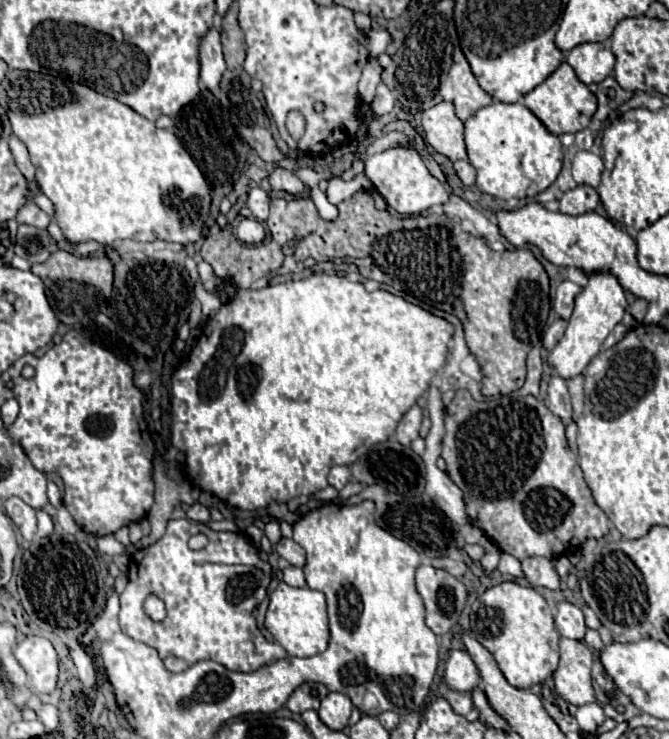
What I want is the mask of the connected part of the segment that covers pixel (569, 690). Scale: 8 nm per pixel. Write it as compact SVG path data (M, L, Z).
M560 638L560 664L554 672L554 682L556 692L566 702L582 706L596 700L590 678L592 662L594 654L584 642Z

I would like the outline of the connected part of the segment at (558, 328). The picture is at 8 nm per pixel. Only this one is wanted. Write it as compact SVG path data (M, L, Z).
M558 318L548 330L546 330L546 334L544 334L544 338L542 338L542 344L544 344L544 348L550 352L554 346L556 346L556 342L564 336L564 330L566 330L566 320L562 320L562 318Z

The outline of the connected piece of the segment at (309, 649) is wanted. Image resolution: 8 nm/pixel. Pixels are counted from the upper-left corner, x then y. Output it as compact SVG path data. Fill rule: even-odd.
M278 580L276 590L270 594L266 628L272 632L276 642L288 652L288 656L314 656L324 652L330 640L324 594L310 588L294 588L288 586L284 580Z

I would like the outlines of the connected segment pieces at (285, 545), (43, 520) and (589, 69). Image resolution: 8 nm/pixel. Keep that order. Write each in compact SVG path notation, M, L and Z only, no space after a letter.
M280 538L280 542L276 544L276 552L282 558L286 558L292 566L298 566L298 568L304 566L304 548L296 544L292 538Z
M38 510L38 534L48 536L48 534L52 534L52 528L54 528L52 518L44 510Z
M588 42L588 44L578 44L576 48L572 48L566 54L566 62L574 68L576 76L584 82L584 84L598 84L604 78L610 76L610 72L614 70L614 52L610 50L610 42Z

